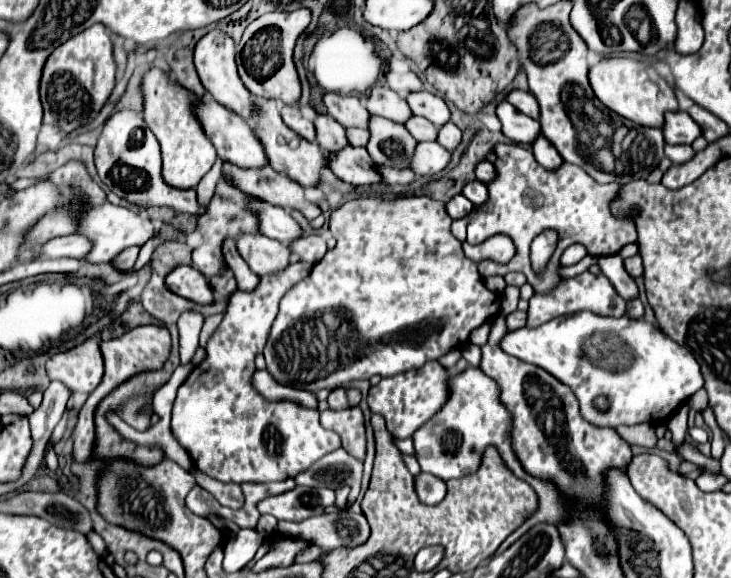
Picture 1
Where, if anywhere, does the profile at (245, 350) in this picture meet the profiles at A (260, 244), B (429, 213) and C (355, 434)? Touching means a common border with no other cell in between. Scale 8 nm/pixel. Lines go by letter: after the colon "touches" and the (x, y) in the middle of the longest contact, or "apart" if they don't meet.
A: touches (278, 272)
B: touches (278, 307)
C: touches (329, 429)

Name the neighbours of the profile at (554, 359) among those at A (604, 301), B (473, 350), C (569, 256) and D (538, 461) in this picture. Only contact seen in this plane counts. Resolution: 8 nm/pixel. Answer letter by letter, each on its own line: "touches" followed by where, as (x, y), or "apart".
A: touches (551, 318)
B: apart
C: apart
D: touches (561, 382)

